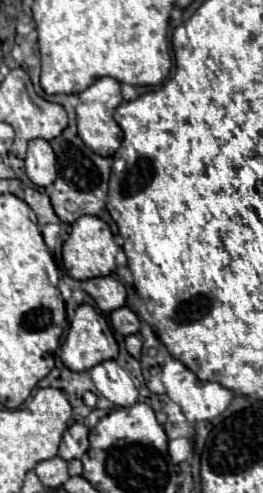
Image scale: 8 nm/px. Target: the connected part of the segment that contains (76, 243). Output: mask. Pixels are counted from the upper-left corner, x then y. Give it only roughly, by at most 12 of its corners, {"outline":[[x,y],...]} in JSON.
{"outline":[[83,215],[63,243],[77,281],[115,273],[119,247],[105,221]]}

